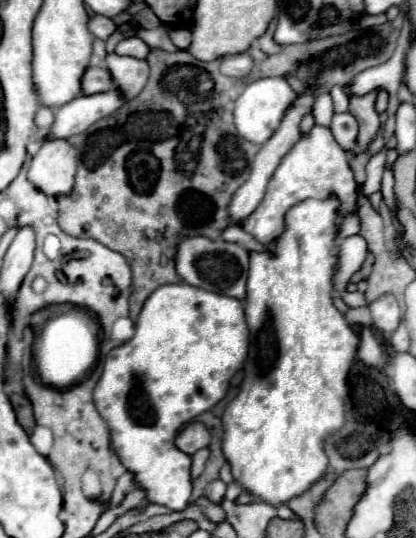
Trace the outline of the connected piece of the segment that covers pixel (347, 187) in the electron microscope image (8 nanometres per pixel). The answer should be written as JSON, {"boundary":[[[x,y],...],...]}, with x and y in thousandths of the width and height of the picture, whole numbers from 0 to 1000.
{"boundary":[[[757,230],[680,290],[675,305],[666,309],[666,316],[656,320],[642,342],[637,368],[627,372],[627,379],[613,387],[603,401],[579,409],[579,424],[589,424],[589,431],[613,439],[627,454],[651,454],[675,435],[680,401],[704,379],[743,364],[786,364],[791,357],[810,361],[810,368],[820,372],[820,401],[858,390],[858,342],[849,335],[849,320],[839,316],[834,286],[800,260],[800,249],[791,238]]]}

